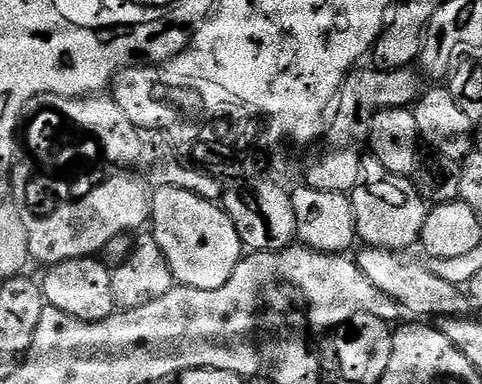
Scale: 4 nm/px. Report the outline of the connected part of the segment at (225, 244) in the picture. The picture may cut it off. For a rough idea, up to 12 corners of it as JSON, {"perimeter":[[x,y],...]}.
{"perimeter":[[151,192],[151,238],[179,286],[222,289],[242,258],[227,210]]}

